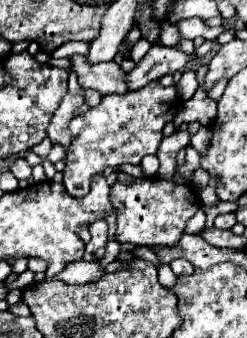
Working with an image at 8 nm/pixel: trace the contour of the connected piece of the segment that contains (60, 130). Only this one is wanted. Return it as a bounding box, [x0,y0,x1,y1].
[48,90,84,148]

